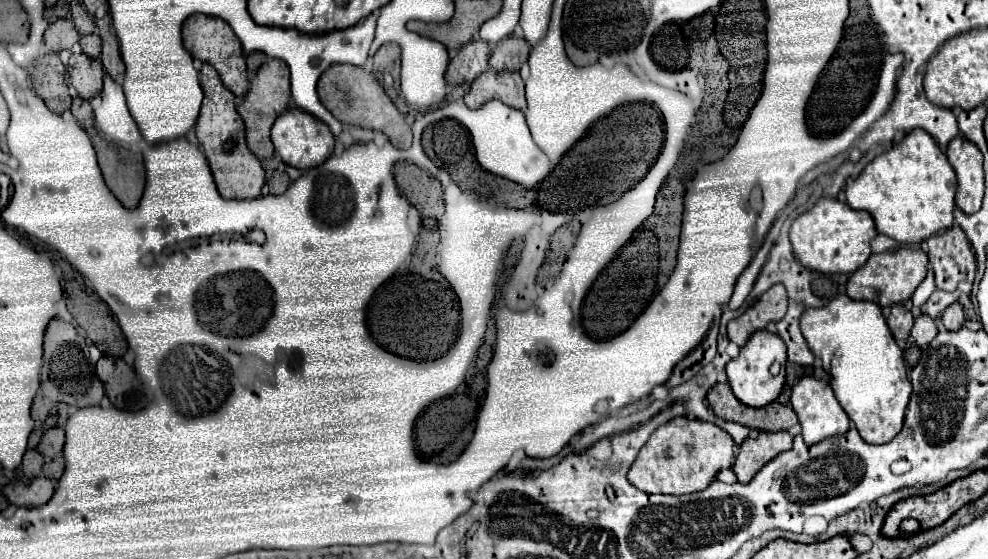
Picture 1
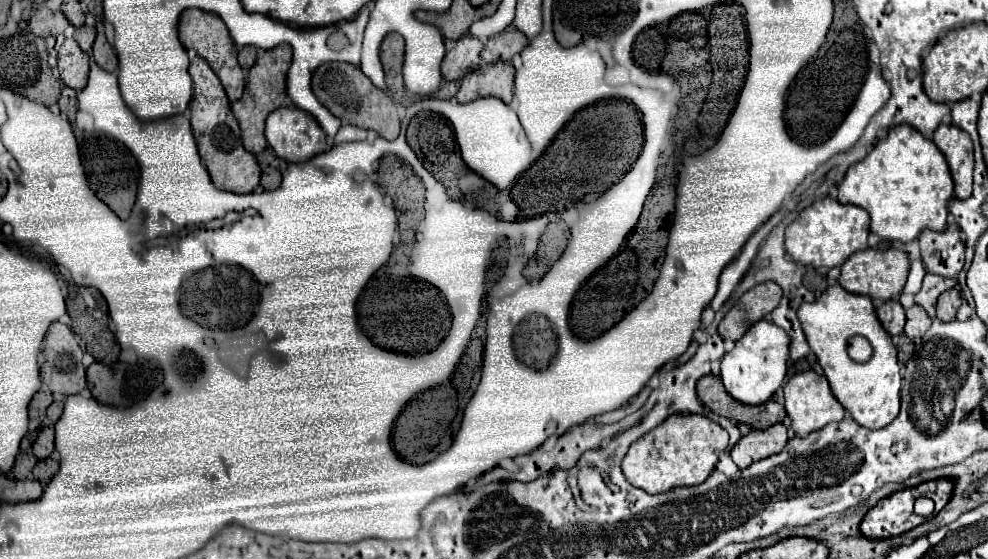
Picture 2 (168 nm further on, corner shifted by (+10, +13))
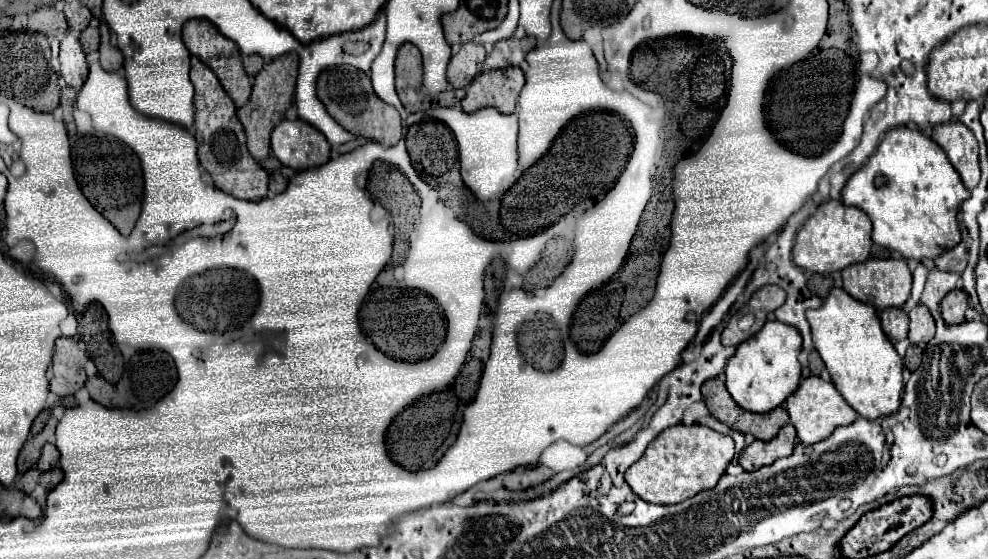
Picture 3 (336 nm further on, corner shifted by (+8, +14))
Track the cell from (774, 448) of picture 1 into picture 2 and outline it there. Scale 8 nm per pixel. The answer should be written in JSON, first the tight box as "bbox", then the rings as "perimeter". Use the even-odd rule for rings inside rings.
{"bbox":[731,423,789,469],"perimeter":[[[775,423],[773,427],[763,429],[763,431],[751,429],[731,449],[731,459],[739,469],[749,467],[751,463],[755,463],[759,459],[765,459],[769,455],[775,455],[775,451],[781,451],[785,447],[787,439],[789,437],[787,437],[787,429],[783,423]]]}

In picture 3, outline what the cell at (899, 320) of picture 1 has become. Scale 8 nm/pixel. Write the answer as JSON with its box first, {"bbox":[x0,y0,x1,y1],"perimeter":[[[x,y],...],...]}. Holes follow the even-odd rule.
{"bbox":[879,308,909,344],"perimeter":[[[887,308],[879,314],[881,318],[881,326],[883,326],[883,332],[887,334],[887,338],[897,344],[901,340],[907,338],[907,332],[909,332],[909,316],[901,310],[901,308]]]}

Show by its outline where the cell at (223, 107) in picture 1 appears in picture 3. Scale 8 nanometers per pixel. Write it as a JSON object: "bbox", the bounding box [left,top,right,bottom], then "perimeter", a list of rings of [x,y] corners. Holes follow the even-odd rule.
{"bbox":[191,62,267,200],"perimeter":[[[197,62],[191,68],[191,82],[195,86],[195,138],[199,142],[199,162],[211,176],[213,184],[241,200],[261,200],[267,196],[267,172],[255,162],[245,146],[243,126],[235,116],[235,104],[227,98],[215,74]]]}

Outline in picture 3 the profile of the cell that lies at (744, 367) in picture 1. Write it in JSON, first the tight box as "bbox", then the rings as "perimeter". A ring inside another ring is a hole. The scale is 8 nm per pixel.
{"bbox":[725,320,803,414],"perimeter":[[[769,320],[765,326],[749,340],[737,346],[737,352],[729,358],[725,376],[727,376],[727,390],[733,400],[755,414],[767,414],[779,408],[797,388],[801,382],[801,352],[803,338],[795,326],[783,324],[779,320]]]}

